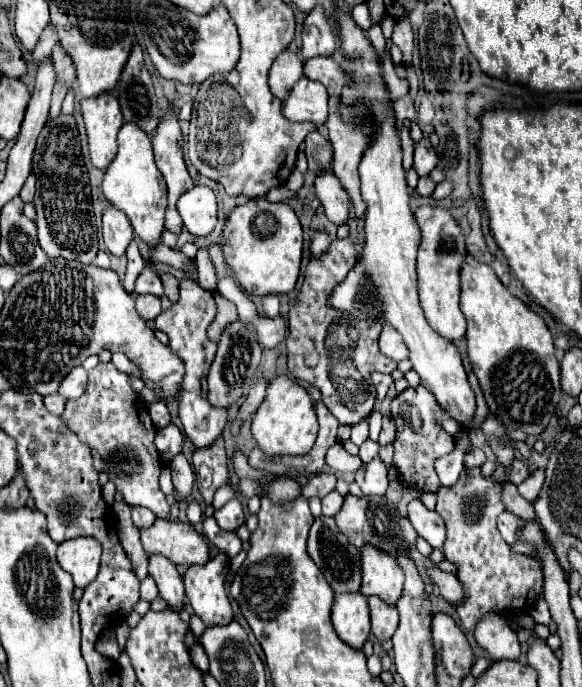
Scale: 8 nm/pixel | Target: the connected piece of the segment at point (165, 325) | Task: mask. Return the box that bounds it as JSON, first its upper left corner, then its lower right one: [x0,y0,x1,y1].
[156,277,226,447]

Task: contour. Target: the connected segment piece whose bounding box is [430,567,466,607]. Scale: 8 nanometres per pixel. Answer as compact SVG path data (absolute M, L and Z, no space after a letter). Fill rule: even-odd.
M438 567L430 569L430 577L432 581L440 587L440 597L444 601L448 601L450 605L460 605L466 601L466 593L464 593L464 585L460 585L458 577L452 573L444 573Z

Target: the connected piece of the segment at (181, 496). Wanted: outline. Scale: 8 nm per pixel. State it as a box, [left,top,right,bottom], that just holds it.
[170,455,194,503]

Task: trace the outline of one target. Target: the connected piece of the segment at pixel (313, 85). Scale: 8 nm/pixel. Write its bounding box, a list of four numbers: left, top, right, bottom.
[282,77,328,127]

